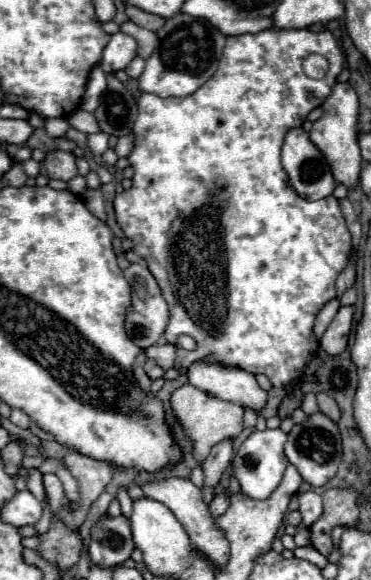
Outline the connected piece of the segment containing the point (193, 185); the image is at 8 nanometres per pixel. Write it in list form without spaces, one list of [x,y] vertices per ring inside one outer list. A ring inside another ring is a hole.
[[[271,27],[271,29],[259,31],[255,35],[227,37],[227,45],[225,45],[225,51],[219,59],[215,75],[205,85],[201,85],[193,95],[189,95],[185,99],[179,99],[179,97],[161,99],[159,95],[149,95],[149,93],[141,95],[141,99],[139,99],[139,117],[137,117],[137,123],[133,127],[133,135],[135,135],[133,137],[133,149],[127,155],[127,159],[129,159],[133,171],[135,171],[133,179],[131,179],[133,187],[115,197],[115,215],[117,215],[117,221],[119,221],[121,229],[125,231],[127,239],[133,241],[135,251],[139,253],[139,257],[143,257],[147,261],[149,271],[157,279],[157,283],[163,291],[163,297],[165,297],[165,301],[171,309],[171,319],[169,319],[169,325],[165,329],[165,339],[167,341],[177,341],[179,335],[189,335],[197,341],[197,347],[193,351],[177,349],[175,369],[187,369],[193,361],[209,357],[209,359],[225,363],[225,365],[241,367],[241,369],[245,369],[249,373],[255,373],[255,375],[263,373],[271,379],[271,383],[275,387],[285,387],[287,383],[291,383],[295,377],[299,377],[303,373],[307,361],[317,351],[319,343],[313,339],[313,333],[311,333],[313,321],[315,321],[315,315],[321,311],[321,307],[337,295],[335,293],[335,279],[345,269],[345,265],[349,261],[351,235],[347,231],[339,201],[333,195],[325,197],[321,201],[307,201],[307,199],[303,199],[295,193],[295,189],[289,185],[287,173],[281,165],[281,145],[283,145],[283,139],[285,139],[287,131],[293,129],[293,127],[299,127],[305,121],[305,117],[309,115],[309,111],[319,107],[329,97],[341,69],[343,69],[343,53],[337,47],[337,41],[335,41],[331,31],[311,31],[311,29],[278,30]],[[313,53],[323,55],[329,61],[329,71],[323,79],[309,79],[305,75],[303,67],[301,67],[304,55]],[[173,293],[177,297],[175,301],[183,307],[181,311],[173,311]]]

